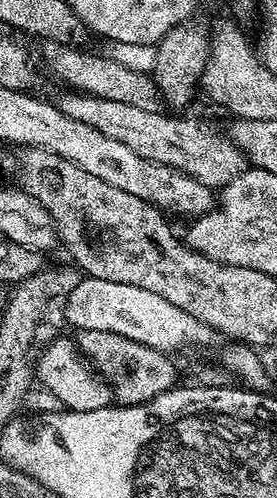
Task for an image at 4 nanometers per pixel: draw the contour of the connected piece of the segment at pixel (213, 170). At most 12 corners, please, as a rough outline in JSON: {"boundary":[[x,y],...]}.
{"boundary":[[64,91],[62,115],[210,190],[246,168],[200,119]]}

